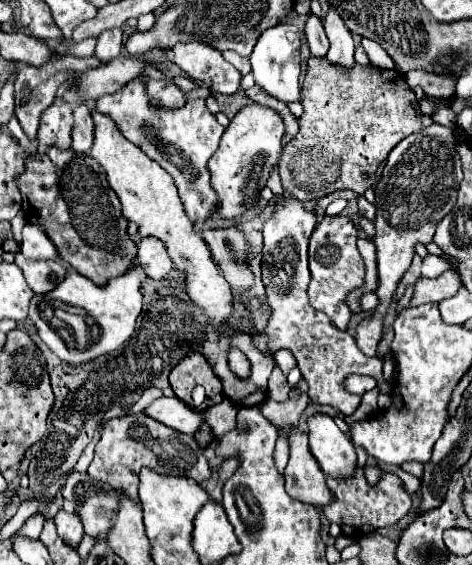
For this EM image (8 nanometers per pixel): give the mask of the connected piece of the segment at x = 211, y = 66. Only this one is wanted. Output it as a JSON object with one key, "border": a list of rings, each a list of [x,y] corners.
{"border":[[[199,41],[179,43],[173,47],[173,63],[179,65],[189,79],[209,87],[213,93],[231,95],[239,89],[241,73],[211,45]]]}

